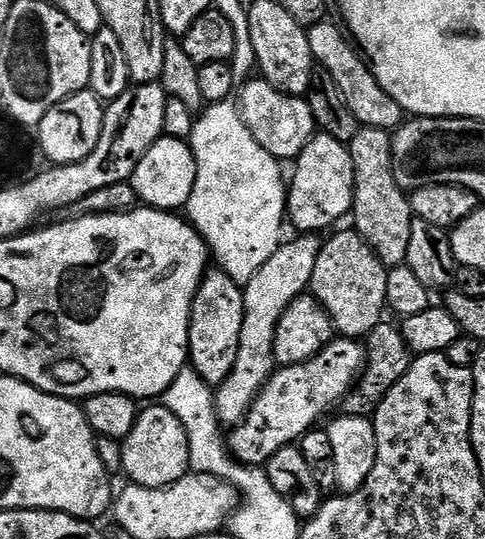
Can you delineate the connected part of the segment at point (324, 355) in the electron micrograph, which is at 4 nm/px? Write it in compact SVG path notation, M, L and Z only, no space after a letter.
M338 337L308 361L291 367L278 367L252 401L250 411L239 423L233 424L231 431L234 432L228 435L229 454L247 467L262 467L272 456L280 453L280 449L297 444L299 442L297 439L301 435L308 434L317 425L321 415L328 414L333 407L337 408L341 404L347 392L358 382L358 377L364 370L366 358L365 346L359 340Z

